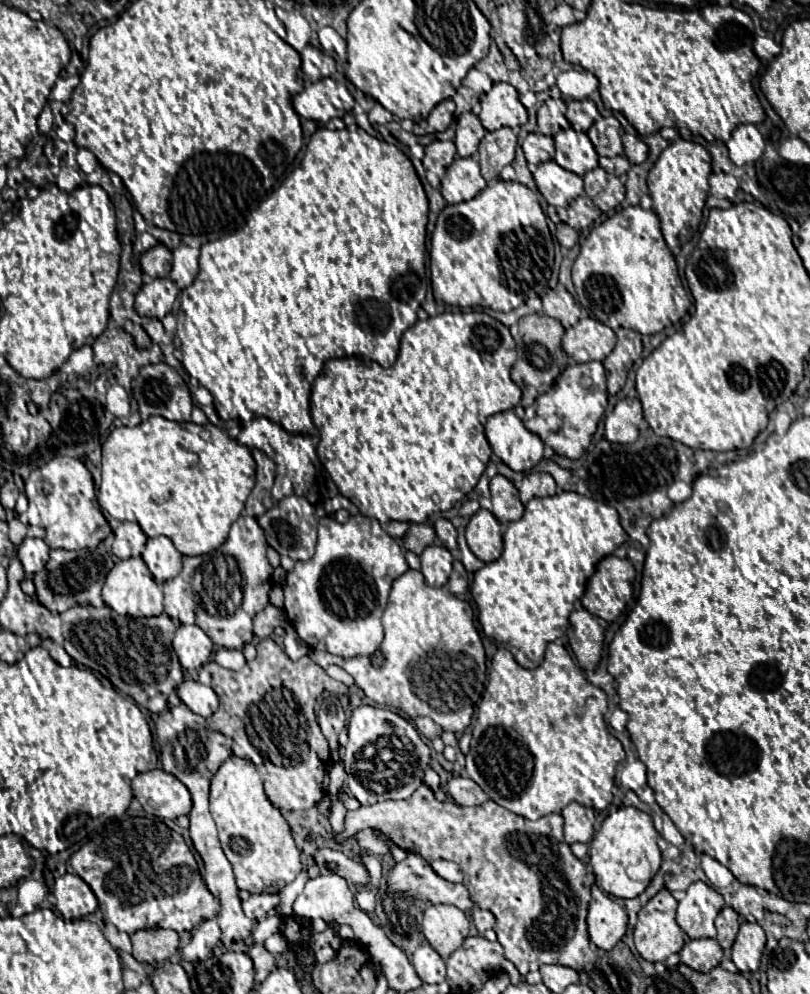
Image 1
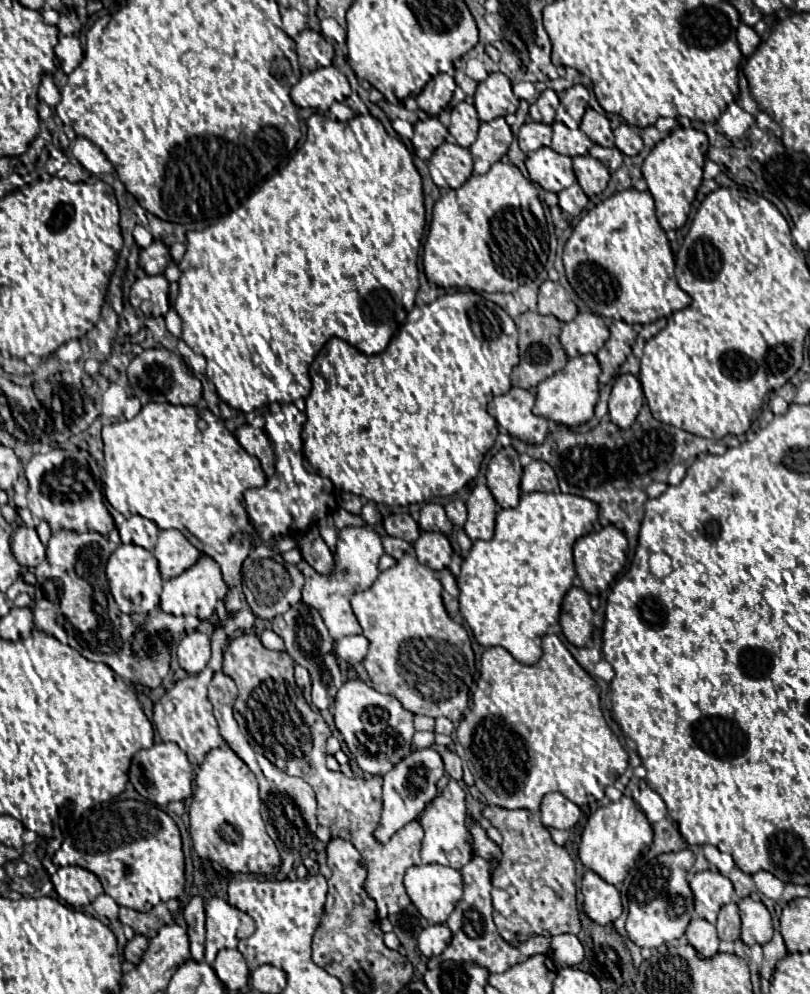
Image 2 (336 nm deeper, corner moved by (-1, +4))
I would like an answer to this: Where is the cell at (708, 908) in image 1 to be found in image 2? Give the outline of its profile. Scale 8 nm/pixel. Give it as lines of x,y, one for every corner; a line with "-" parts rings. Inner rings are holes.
698,871
690,875
690,887
694,893
696,913
710,923
716,923
720,907
730,903
734,895
730,879
718,871

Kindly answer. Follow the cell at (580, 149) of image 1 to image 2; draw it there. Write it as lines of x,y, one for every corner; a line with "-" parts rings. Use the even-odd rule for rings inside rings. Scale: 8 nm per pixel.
554,121
552,123
552,149
556,153
568,155
568,157
576,157
576,155
588,155
590,147
594,145
584,133
577,129
570,129
564,123

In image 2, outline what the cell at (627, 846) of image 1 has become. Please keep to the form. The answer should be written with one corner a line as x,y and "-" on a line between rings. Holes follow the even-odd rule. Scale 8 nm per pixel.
624,795
620,801
604,805
588,817
588,823
582,833
582,843
578,847
578,855
586,869
592,869
608,883
618,885
624,881
630,867
644,853
644,849
650,847
652,837
652,825
648,823
646,815
636,807
632,797

